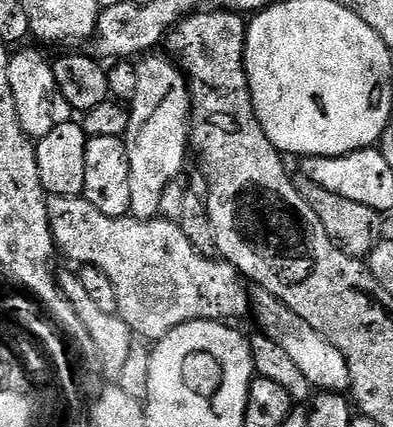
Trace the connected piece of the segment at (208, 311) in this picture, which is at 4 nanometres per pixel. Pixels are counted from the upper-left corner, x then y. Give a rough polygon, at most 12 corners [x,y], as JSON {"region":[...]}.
{"region":[[50,196],[55,249],[116,286],[157,342],[251,311],[242,273],[181,223]]}

